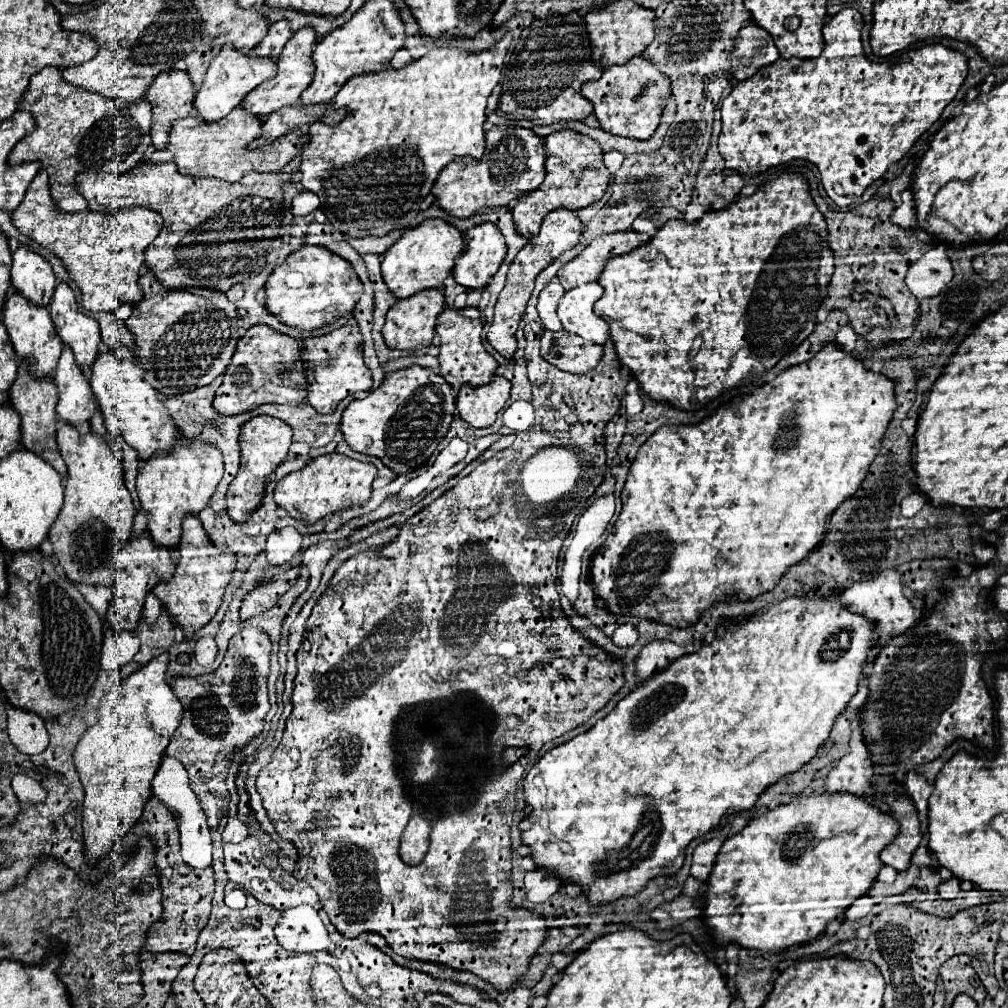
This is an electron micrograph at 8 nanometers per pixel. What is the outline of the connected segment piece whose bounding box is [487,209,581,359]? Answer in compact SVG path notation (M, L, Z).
M555 209L543 219L539 235L531 237L527 241L527 245L517 253L515 261L511 263L511 267L507 271L507 283L505 283L497 303L495 303L495 317L493 317L493 323L491 323L489 331L487 331L487 341L505 359L513 359L513 353L517 349L515 331L517 331L519 321L521 321L521 317L525 313L525 305L527 305L527 301L531 297L531 291L533 291L533 285L535 285L535 277L551 261L555 261L561 253L565 253L567 249L575 247L579 243L579 237L581 237L581 221L579 221L577 213L569 211L569 209Z

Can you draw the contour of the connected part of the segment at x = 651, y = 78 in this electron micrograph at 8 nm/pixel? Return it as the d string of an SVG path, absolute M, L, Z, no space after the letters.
M629 61L625 65L613 65L605 69L599 81L591 81L581 87L581 95L593 103L593 113L603 131L619 137L645 141L655 133L659 125L663 111L661 101L671 95L671 81L647 61L643 65Z

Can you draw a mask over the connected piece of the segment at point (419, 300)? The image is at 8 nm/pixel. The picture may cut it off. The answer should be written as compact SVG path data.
M427 289L417 293L415 297L409 297L405 301L397 301L389 313L387 321L383 327L383 339L389 349L405 349L405 351L415 351L421 347L429 347L435 335L435 323L437 315L445 309L445 295L441 289Z

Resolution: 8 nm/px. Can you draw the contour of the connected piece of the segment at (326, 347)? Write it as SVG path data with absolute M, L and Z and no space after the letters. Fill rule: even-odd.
M343 325L341 329L335 329L321 337L311 337L303 341L303 361L305 361L305 379L309 383L307 387L307 403L317 409L317 413L333 413L333 409L349 395L355 395L357 391L369 391L371 389L371 371L363 363L361 353L361 331L357 325Z

